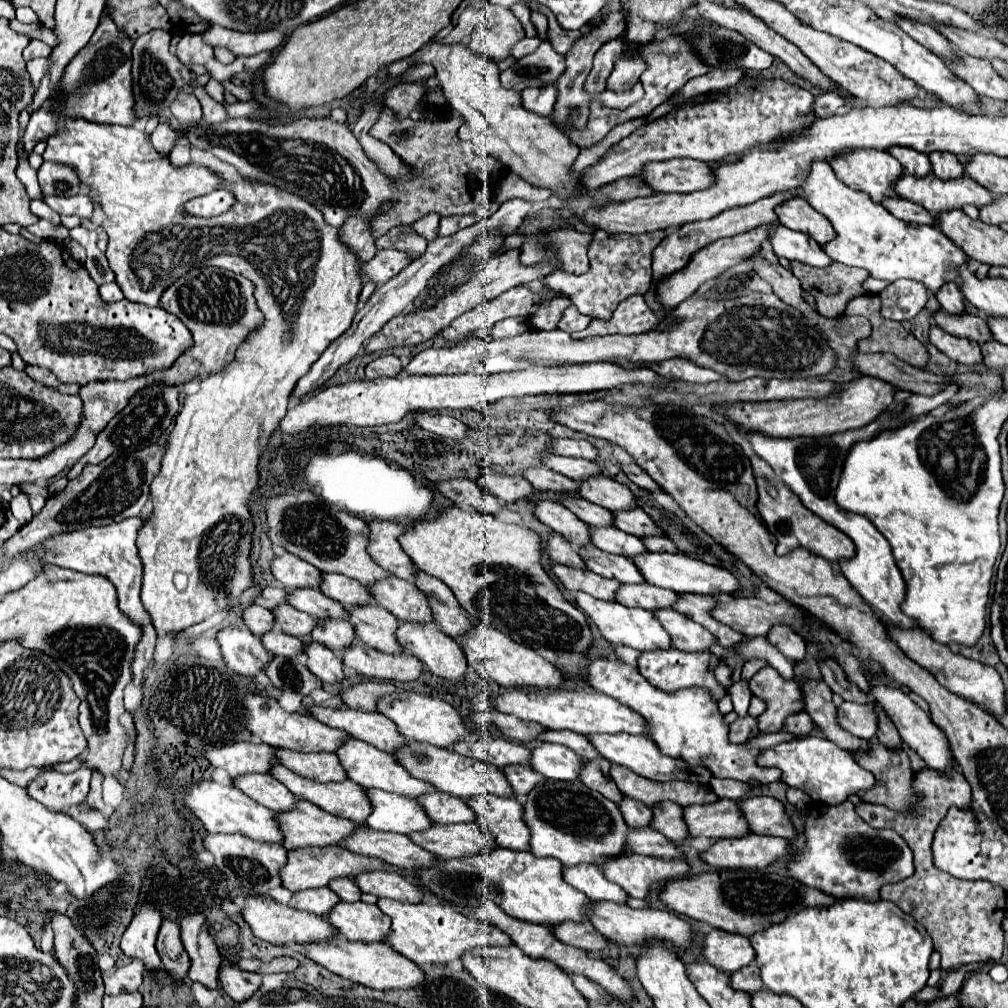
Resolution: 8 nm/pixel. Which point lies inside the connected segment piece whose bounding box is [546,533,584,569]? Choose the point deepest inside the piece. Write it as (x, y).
(559, 549)

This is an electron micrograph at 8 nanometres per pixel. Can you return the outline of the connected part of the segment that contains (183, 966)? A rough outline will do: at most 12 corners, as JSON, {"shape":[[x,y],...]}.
{"shape":[[162,921],[156,951],[178,983],[190,969],[178,925]]}

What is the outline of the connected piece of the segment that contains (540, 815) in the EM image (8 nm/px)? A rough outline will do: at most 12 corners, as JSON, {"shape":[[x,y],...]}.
{"shape":[[580,781],[524,799],[530,853],[562,865],[626,851],[616,803]]}

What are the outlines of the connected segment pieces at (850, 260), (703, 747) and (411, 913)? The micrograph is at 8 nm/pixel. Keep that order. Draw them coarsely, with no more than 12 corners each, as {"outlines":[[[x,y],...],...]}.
{"outlines":[[[814,161],[800,189],[832,223],[822,249],[936,293],[966,261],[942,231],[896,219]],[[624,661],[584,681],[642,715],[662,755],[760,785],[778,769],[728,741],[708,689],[654,689]],[[376,903],[386,943],[414,963],[506,947],[498,927],[444,903]]]}

